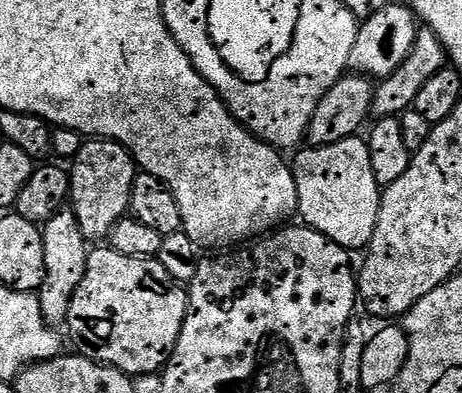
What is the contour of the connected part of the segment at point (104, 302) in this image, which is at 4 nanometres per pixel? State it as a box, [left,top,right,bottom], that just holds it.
[66,248,187,376]

